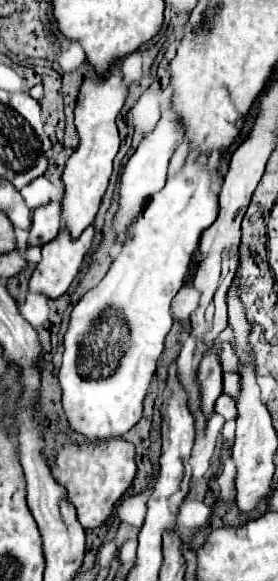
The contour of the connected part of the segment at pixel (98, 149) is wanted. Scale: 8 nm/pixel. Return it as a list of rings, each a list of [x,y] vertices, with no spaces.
[[[114,65],[106,77],[96,77],[92,73],[90,77],[84,79],[78,95],[78,103],[74,109],[74,125],[80,137],[80,145],[74,151],[74,155],[66,161],[64,173],[62,173],[62,183],[64,183],[64,197],[62,197],[62,221],[66,229],[70,231],[72,239],[80,237],[80,233],[92,225],[100,199],[106,193],[110,175],[112,175],[112,161],[118,153],[120,147],[120,137],[118,137],[118,127],[116,127],[116,115],[120,113],[124,99],[126,99],[128,89],[124,87],[122,73],[118,65]]]

